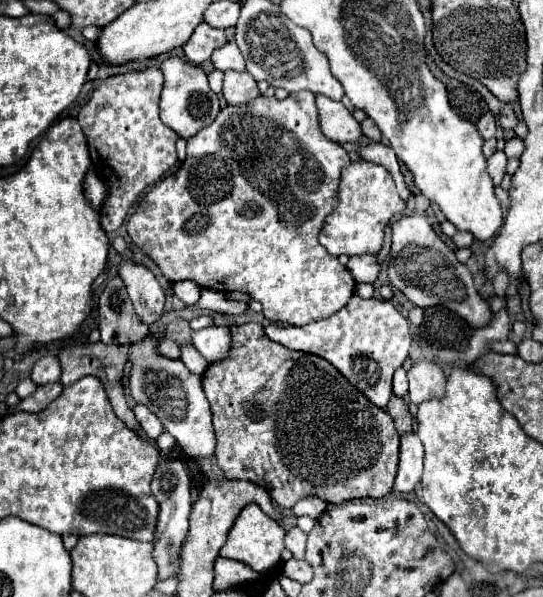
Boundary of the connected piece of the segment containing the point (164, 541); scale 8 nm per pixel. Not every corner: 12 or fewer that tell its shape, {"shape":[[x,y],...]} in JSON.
{"shape":[[160,459],[152,557],[158,581],[178,573],[192,507],[178,459]]}

